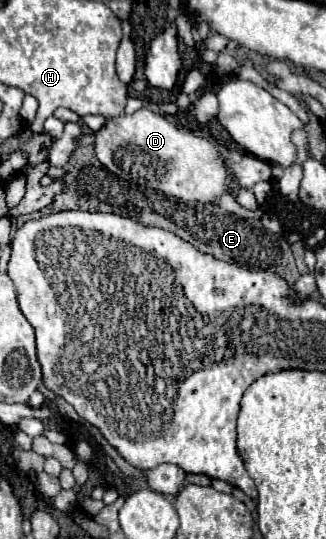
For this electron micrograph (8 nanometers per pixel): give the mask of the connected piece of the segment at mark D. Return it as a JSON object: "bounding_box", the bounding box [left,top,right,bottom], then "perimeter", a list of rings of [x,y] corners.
{"bounding_box":[94,110,232,202],"perimeter":[[[150,110],[108,120],[104,128],[94,132],[94,154],[118,178],[186,202],[214,202],[226,190],[232,190],[226,186],[224,162],[208,140],[178,130],[164,116]]]}

